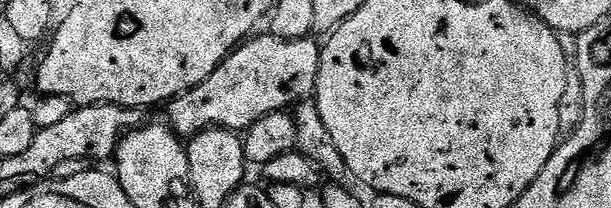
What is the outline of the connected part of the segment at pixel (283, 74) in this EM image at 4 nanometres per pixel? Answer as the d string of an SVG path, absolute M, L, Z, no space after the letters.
M254 35L243 41L229 57L221 61L216 71L212 71L212 75L208 75L208 79L204 79L204 83L181 93L169 102L168 124L179 137L189 139L211 127L245 131L251 129L260 119L264 119L264 115L289 110L295 103L307 100L315 92L318 83L318 64L322 58L319 42L314 42L310 37L289 41L269 35L258 36Z

